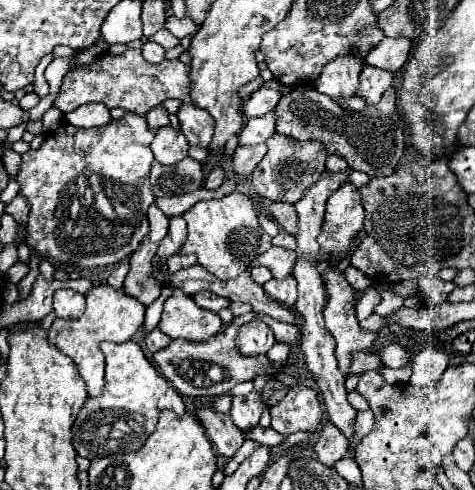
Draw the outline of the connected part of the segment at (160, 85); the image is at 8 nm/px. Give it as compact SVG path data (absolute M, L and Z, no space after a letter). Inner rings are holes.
M126 50L120 56L110 56L104 54L96 64L70 70L60 86L60 94L54 102L56 108L62 112L72 112L82 104L88 102L102 102L108 108L124 108L128 112L146 114L148 128L156 130L160 126L168 126L168 112L160 106L160 102L168 98L178 98L180 102L192 102L190 100L190 88L188 88L188 66L182 64L180 60L164 60L162 64L150 64L142 58L142 50ZM102 68L98 74L96 70ZM156 106L156 108L154 108Z

